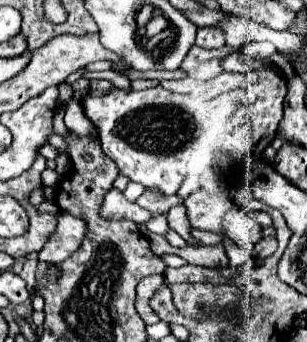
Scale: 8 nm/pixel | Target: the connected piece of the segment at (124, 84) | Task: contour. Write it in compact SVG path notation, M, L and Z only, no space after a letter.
M113 70L86 72L82 77L88 80L105 79L112 82L116 88L123 90L123 92L131 92L130 80L126 76L121 75Z

